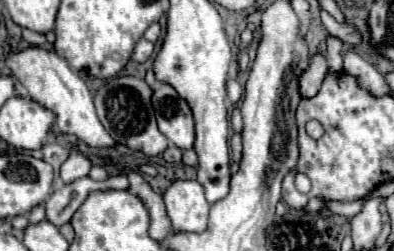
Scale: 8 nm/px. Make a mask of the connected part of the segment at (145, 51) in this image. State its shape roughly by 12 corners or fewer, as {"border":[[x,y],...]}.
{"border":[[147,39],[137,41],[133,61],[147,61],[153,53],[153,43]]}

